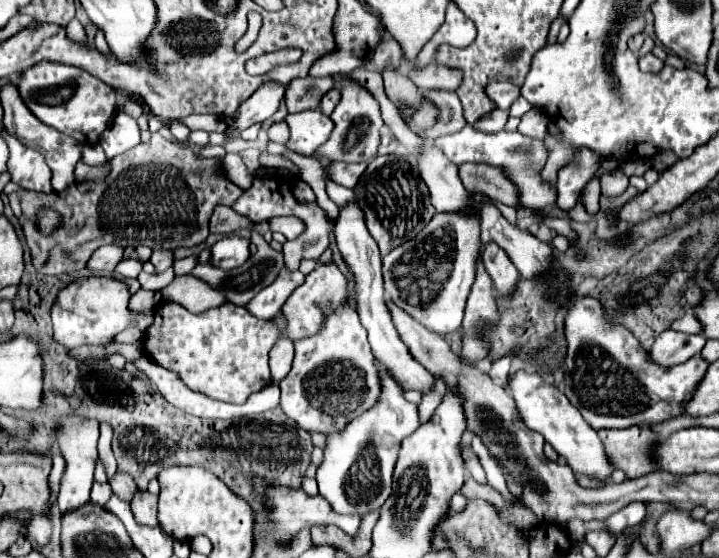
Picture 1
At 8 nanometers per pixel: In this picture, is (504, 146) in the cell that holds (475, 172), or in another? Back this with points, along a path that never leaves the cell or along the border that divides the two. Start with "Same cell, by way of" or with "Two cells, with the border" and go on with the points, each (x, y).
Two cells, with the border (458, 166), (460, 163), (478, 162), (503, 167), (511, 182), (514, 182), (515, 186), (519, 187), (519, 204), (527, 210)

